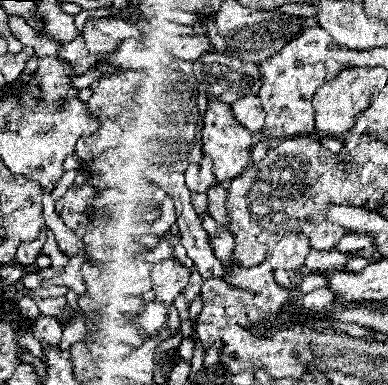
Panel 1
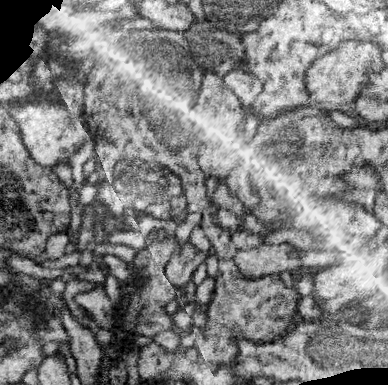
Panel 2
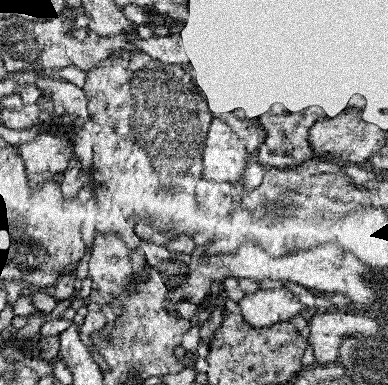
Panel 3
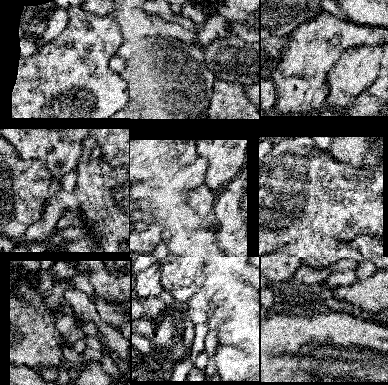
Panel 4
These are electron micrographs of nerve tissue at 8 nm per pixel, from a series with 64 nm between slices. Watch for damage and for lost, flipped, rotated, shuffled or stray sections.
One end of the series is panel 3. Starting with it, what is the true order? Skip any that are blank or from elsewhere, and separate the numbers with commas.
3, 2, 1, 4

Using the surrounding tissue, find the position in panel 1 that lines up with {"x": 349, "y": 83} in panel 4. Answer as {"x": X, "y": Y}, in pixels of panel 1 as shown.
{"x": 342, "y": 105}

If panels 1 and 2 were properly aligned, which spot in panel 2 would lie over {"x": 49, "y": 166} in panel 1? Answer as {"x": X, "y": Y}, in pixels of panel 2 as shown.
{"x": 72, "y": 157}

